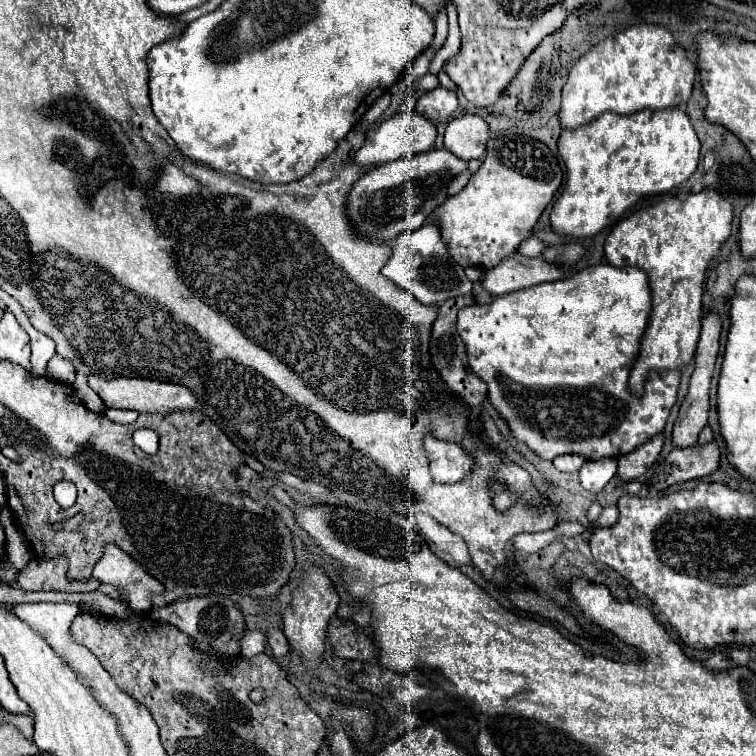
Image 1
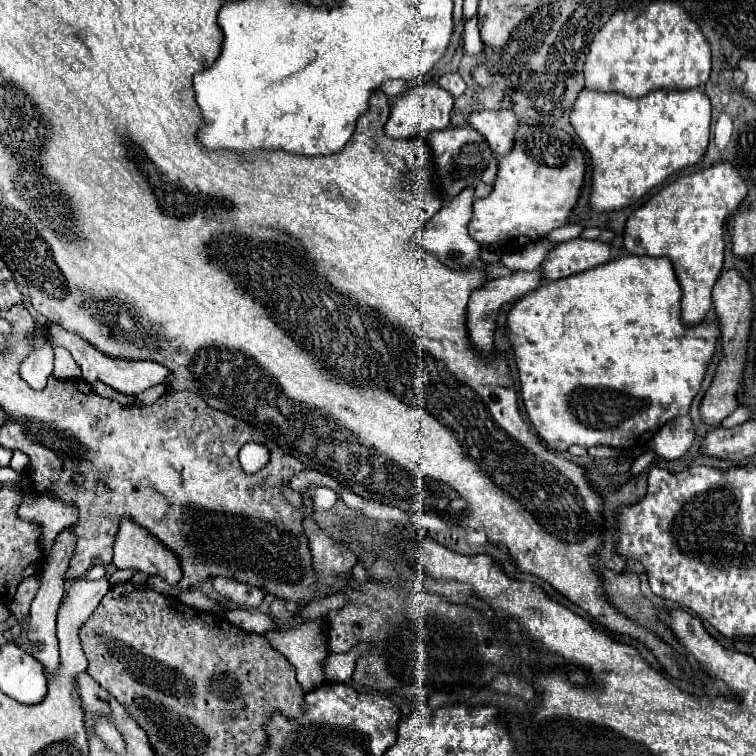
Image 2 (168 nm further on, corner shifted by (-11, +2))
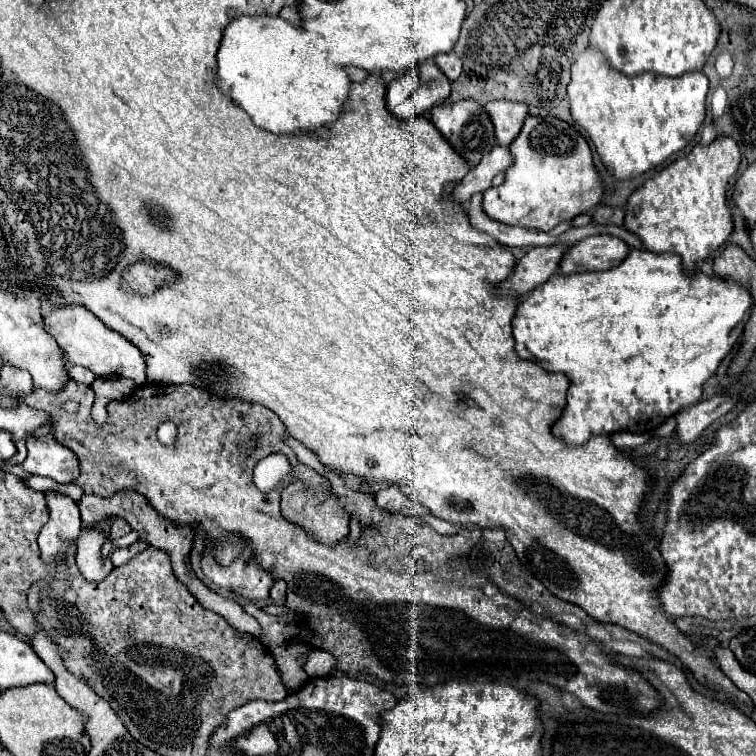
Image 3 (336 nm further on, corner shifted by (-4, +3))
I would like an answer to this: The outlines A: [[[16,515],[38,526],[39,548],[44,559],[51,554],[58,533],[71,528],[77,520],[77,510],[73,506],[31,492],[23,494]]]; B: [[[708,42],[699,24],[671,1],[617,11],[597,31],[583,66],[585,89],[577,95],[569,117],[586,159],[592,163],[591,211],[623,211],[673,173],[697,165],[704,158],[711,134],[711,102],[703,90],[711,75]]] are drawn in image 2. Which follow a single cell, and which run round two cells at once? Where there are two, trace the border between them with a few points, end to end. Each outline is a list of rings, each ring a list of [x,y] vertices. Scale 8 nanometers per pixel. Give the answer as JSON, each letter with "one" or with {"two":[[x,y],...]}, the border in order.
{"A":"one","B":{"two":[[585,88],[611,91],[628,98],[640,98],[658,89],[702,88]]}}

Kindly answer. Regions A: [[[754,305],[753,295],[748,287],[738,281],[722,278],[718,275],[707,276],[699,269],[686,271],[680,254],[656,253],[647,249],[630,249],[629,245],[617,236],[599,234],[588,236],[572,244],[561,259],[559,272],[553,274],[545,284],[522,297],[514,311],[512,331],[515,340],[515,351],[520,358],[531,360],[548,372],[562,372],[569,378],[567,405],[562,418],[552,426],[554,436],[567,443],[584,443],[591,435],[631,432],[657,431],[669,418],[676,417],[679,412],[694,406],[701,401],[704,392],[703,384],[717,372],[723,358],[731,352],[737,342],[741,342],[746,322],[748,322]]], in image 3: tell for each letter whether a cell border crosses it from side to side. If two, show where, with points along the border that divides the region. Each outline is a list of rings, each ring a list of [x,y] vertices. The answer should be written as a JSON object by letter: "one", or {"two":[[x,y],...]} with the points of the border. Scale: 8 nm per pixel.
{"A":{"two":[[630,249],[625,257],[613,267],[568,274],[558,272]]}}

